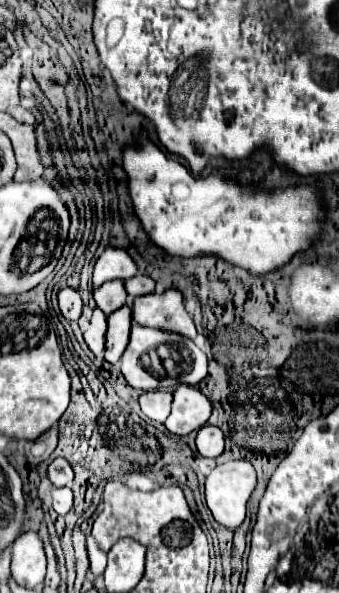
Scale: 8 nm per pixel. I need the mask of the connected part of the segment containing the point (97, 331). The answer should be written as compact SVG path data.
M94 308L90 324L84 330L84 342L96 358L102 358L104 354L104 326L106 326L106 314L100 308Z

